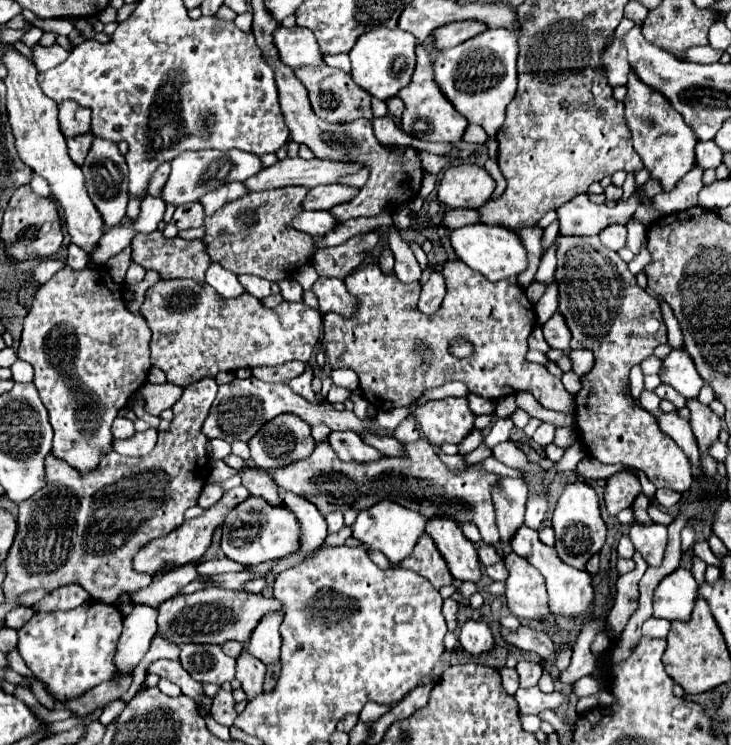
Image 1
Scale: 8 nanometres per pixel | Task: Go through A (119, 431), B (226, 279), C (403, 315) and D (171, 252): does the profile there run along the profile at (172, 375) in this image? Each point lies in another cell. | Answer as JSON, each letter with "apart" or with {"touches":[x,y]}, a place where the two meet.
{"A":"apart","B":{"touches":[221,295]},"C":{"touches":[321,327]},"D":{"touches":[183,278]}}

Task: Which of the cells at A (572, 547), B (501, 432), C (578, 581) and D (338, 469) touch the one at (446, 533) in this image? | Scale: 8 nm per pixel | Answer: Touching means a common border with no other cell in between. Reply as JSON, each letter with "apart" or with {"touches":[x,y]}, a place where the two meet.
{"A":"apart","B":"apart","C":"apart","D":{"touches":[448,517]}}

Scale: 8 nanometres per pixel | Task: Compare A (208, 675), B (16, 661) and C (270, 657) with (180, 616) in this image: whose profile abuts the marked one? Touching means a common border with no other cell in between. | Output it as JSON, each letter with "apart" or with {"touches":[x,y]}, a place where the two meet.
{"A":{"touches":[200,642]},"B":"apart","C":{"touches":[259,621]}}

